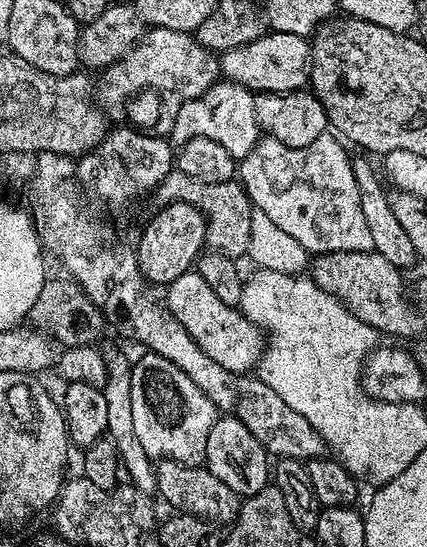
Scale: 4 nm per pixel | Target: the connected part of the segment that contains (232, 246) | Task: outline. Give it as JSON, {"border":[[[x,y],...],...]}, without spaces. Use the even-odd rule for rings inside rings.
{"border":[[[172,170],[159,182],[157,196],[159,205],[184,202],[200,209],[206,219],[207,249],[235,258],[245,257],[249,253],[252,205],[237,179],[228,182],[196,182],[196,178],[188,178],[188,174]]]}

